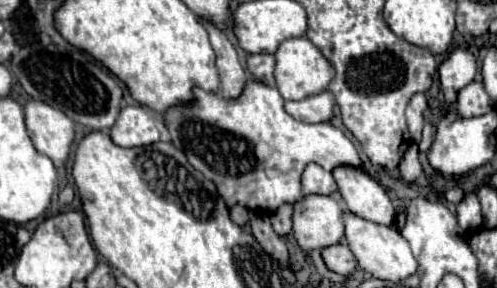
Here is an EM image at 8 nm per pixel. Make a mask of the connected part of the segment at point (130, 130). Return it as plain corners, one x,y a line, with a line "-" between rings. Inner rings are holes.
127,105
121,109
117,123
111,127
111,139
119,147
141,147
159,141
159,129
153,115
141,105

